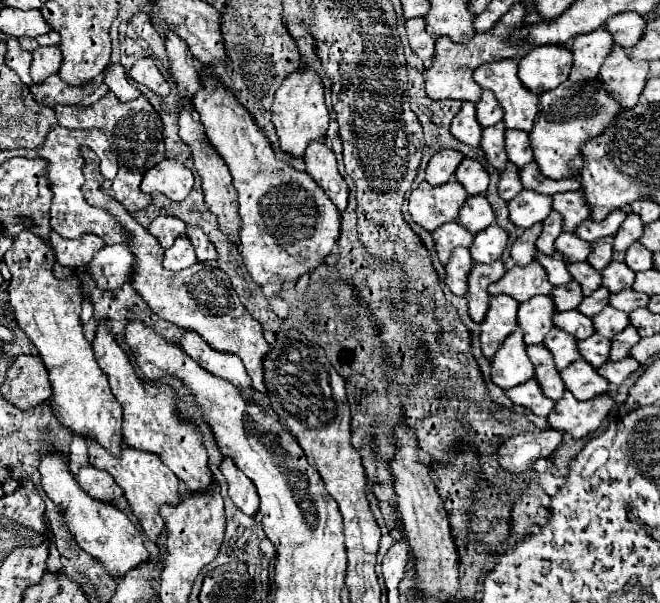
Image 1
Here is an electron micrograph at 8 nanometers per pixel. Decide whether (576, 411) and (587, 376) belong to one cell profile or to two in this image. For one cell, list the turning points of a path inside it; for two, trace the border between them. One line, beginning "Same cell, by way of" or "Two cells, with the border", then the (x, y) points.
Two cells, with the border (566, 391), (569, 391), (571, 394), (573, 394), (573, 396), (578, 401), (589, 401), (591, 398), (596, 398), (601, 394), (611, 392)

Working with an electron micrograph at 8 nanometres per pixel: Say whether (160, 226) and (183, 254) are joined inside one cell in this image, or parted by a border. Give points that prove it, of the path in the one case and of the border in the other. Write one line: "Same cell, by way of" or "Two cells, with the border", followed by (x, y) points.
Two cells, with the border (164, 251), (167, 251), (169, 248), (171, 248), (171, 246), (173, 246), (178, 237), (184, 235)

